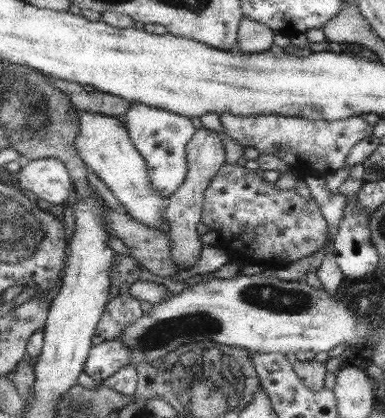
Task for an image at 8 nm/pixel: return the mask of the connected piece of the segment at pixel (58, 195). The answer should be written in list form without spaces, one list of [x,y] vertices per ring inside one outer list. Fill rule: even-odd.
[[[59,158],[27,161],[18,173],[23,190],[31,190],[37,197],[52,204],[64,204],[70,198],[73,181],[69,165]]]

